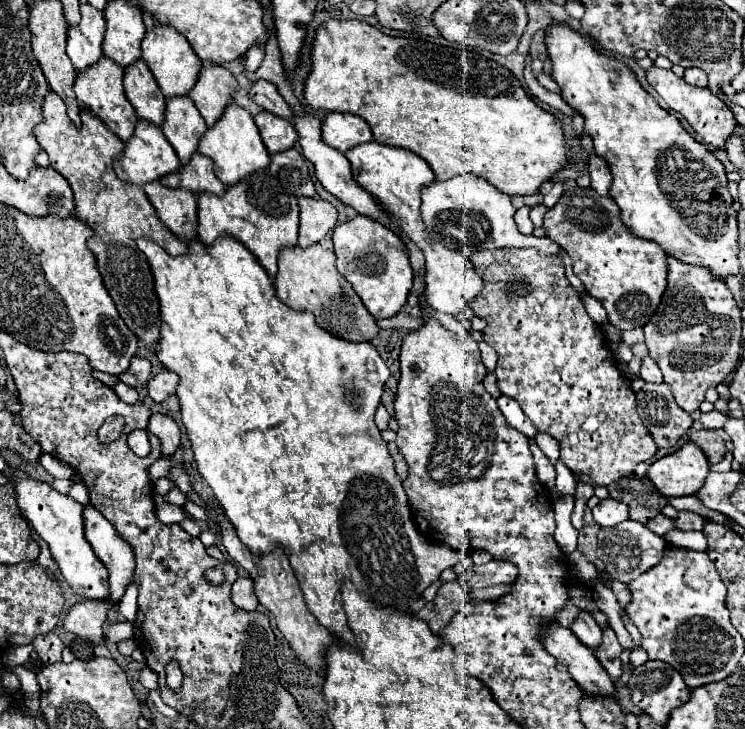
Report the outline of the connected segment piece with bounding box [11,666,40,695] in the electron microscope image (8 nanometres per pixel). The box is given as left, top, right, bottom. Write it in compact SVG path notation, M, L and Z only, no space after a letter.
M24 666L13 667L11 671L15 671L15 674L19 677L21 689L26 695L36 695L40 692L40 687L34 672L25 670Z

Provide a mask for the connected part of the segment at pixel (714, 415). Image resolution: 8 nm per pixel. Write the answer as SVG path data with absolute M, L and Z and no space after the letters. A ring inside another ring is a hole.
M711 411L711 413L701 413L699 415L699 423L705 429L721 429L725 421L727 421L727 417L721 411Z

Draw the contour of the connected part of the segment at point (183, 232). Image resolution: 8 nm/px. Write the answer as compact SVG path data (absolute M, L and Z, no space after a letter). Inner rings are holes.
M159 181L147 183L143 187L151 205L155 207L159 219L183 241L197 237L197 199L189 189L169 189Z

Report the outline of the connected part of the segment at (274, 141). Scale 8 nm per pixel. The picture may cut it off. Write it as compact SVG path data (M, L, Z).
M261 111L255 115L255 123L259 127L263 145L269 149L269 153L281 153L285 149L291 149L297 143L297 131L291 121L277 117L269 111Z

